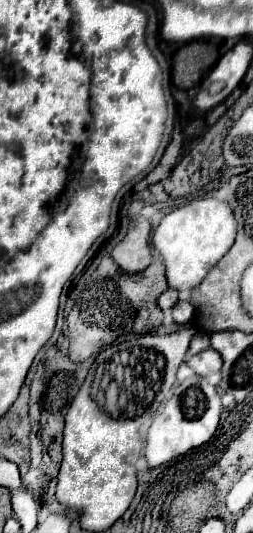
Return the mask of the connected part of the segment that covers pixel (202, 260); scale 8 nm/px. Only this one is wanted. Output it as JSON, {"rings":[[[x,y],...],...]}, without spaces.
{"rings":[[[195,198],[189,204],[169,212],[153,232],[153,246],[167,266],[167,282],[179,292],[197,288],[207,272],[229,252],[235,242],[237,220],[227,202],[217,198]]]}

